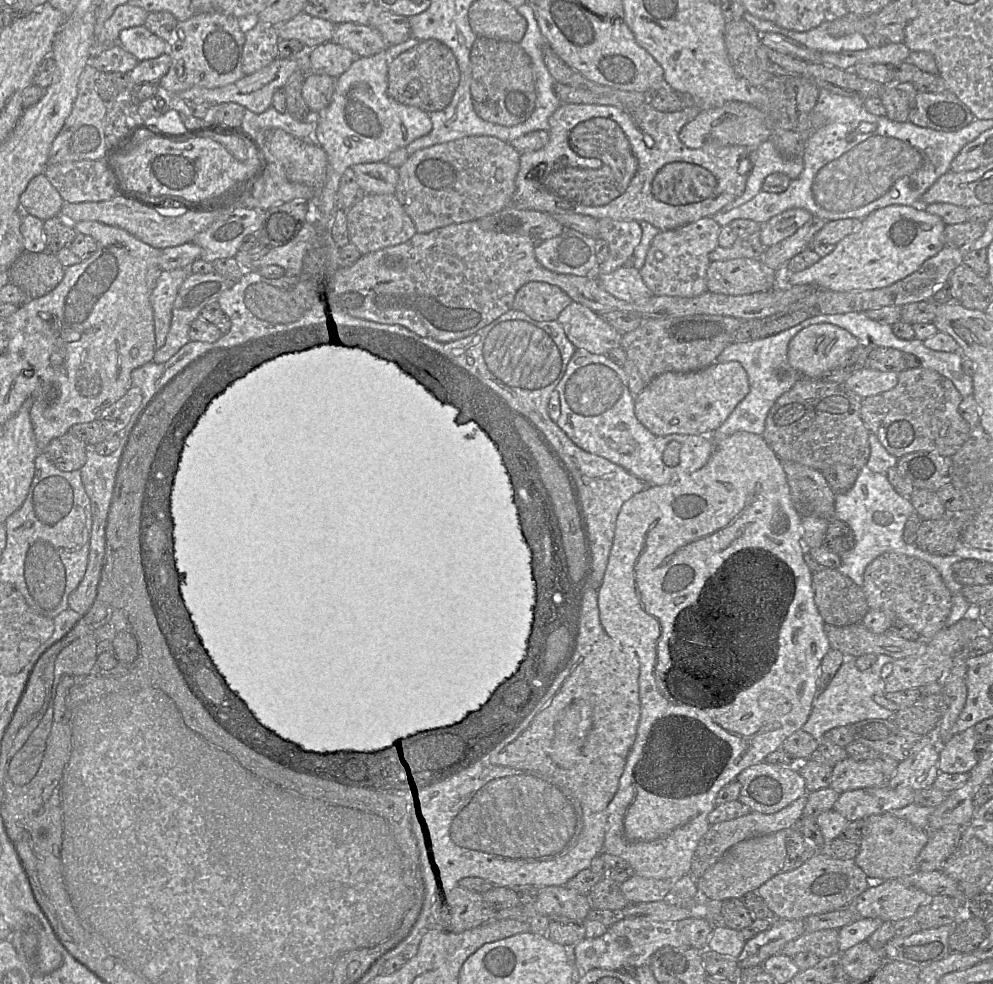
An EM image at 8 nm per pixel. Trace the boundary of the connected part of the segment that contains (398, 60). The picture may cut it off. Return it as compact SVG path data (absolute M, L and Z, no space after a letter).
M437 40L420 41L393 59L388 66L387 94L394 101L426 113L446 108L459 84L460 74L452 51Z

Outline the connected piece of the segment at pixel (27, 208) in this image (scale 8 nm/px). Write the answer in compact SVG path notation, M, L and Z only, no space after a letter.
M44 174L32 178L22 192L19 204L23 214L43 221L59 215L64 201Z

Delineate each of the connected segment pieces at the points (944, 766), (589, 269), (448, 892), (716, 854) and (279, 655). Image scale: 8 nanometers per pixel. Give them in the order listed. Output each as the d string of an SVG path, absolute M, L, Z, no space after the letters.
M973 728L953 734L939 744L939 772L948 774L969 773L977 764L973 754L976 735Z
M565 229L559 236L538 242L535 256L546 269L575 276L592 276L598 265L596 238L573 229Z
M427 886L421 911L409 935L402 940L402 951L429 930L460 933L494 919L497 911L493 909L478 892L466 888Z
M804 795L774 813L751 811L745 816L711 825L694 852L689 875L697 881L728 849L741 841L793 828L795 822L803 816L806 803L807 795Z
M316 347L300 353L279 356L235 381L221 396L211 402L186 439L171 495L175 561L182 573L181 594L185 607L216 668L228 686L246 703L255 718L280 737L308 751L376 751L393 741L397 741L399 746L412 739L412 733L456 723L469 711L485 703L498 685L515 672L526 654L535 604L535 589L530 565L531 553L521 533L511 482L494 443L474 421L457 425L454 421L457 414L456 407L442 404L393 362L379 359L353 347Z

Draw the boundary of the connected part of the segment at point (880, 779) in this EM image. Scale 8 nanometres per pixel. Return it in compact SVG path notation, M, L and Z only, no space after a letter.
M847 757L832 768L830 787L839 794L883 785L885 777L876 767L874 760L857 761Z

